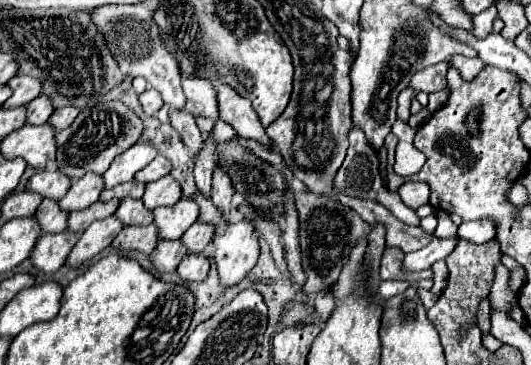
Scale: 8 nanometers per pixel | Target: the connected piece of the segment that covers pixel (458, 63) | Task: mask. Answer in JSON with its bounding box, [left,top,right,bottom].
[450,56,486,80]

